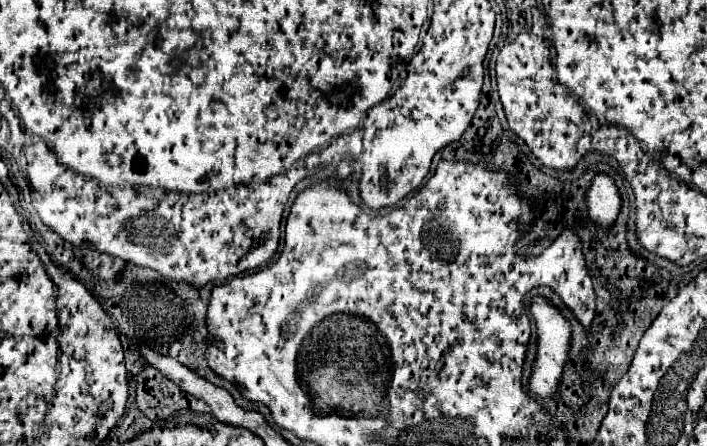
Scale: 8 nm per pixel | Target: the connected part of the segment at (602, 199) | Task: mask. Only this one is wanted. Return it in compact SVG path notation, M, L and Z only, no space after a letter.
M597 174L591 190L587 194L589 204L589 216L593 220L599 220L603 228L611 226L611 222L617 218L621 210L621 198L615 182L607 174Z

